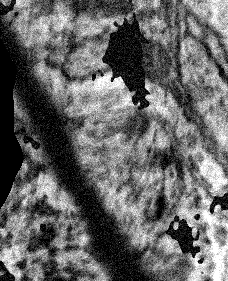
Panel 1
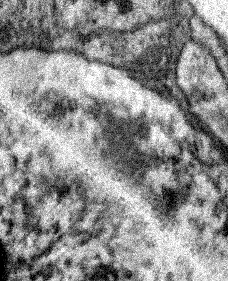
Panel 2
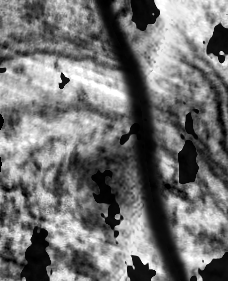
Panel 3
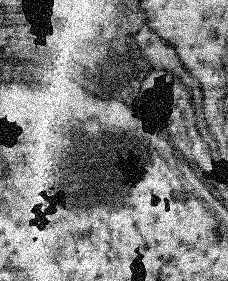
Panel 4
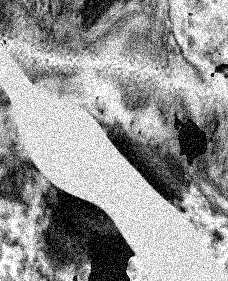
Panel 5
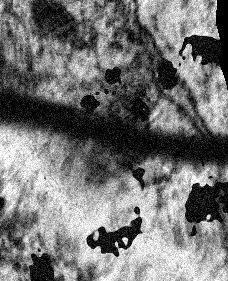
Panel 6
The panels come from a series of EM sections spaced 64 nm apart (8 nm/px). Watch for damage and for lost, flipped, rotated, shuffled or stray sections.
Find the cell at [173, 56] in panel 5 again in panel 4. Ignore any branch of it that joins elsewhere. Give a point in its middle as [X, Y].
[163, 56]

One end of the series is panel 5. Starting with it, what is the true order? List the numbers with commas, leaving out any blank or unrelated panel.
5, 4, 3, 6, 2, 1

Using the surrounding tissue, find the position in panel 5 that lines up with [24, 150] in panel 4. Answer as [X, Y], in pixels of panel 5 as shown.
[15, 169]

